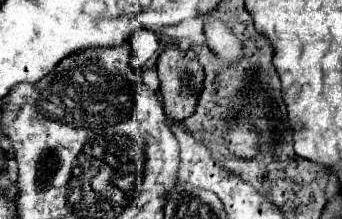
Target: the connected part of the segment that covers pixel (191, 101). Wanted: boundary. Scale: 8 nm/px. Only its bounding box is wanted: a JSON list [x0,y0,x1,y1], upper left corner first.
[158,46,204,122]

